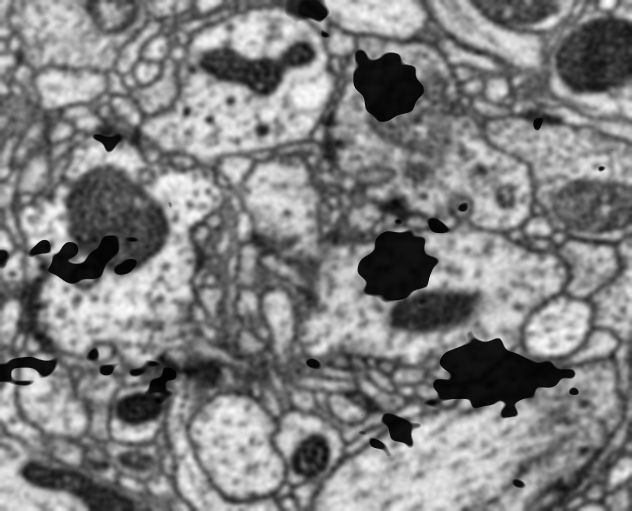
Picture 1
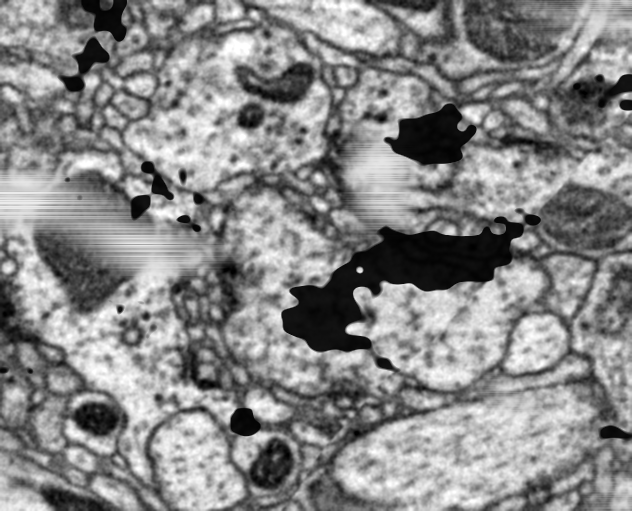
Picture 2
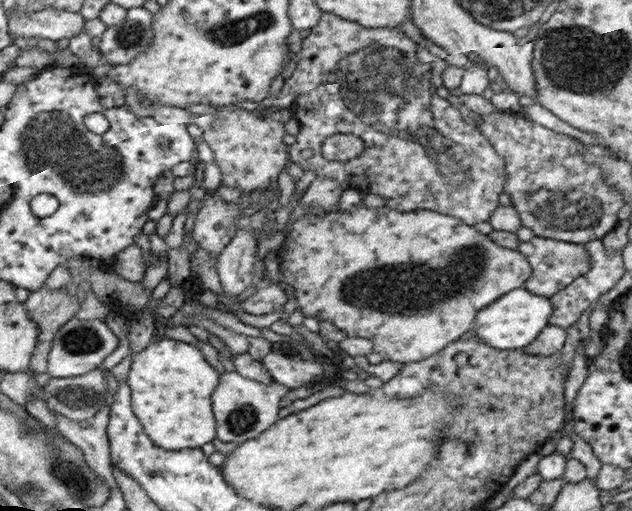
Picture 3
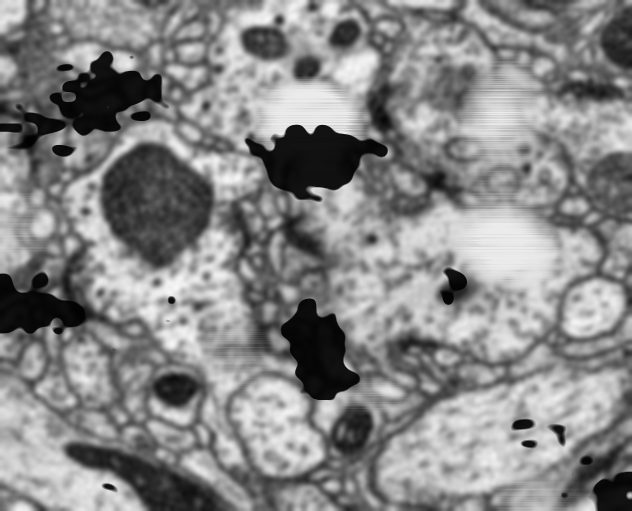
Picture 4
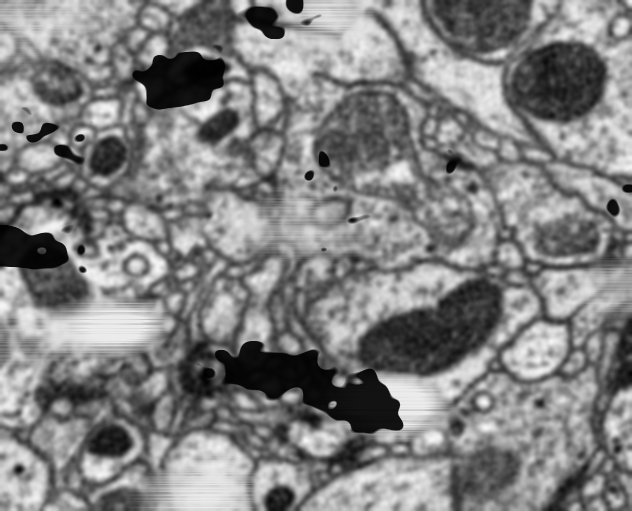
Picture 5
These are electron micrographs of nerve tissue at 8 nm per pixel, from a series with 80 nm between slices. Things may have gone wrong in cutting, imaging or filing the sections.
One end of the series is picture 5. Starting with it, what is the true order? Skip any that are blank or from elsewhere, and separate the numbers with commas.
5, 3, 1, 4, 2

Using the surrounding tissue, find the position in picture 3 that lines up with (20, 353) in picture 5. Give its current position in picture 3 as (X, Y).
(34, 209)

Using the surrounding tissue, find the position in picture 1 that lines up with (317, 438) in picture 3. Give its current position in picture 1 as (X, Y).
(387, 469)

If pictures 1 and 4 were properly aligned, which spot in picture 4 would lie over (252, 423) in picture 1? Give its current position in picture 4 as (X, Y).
(294, 402)

